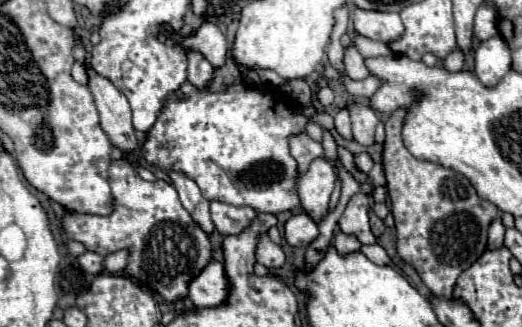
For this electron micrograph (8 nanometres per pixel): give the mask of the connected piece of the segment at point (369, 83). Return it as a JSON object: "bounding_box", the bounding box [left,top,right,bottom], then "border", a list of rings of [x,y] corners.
{"bounding_box":[342,74,382,98],"border":[[[372,74],[368,78],[364,78],[364,80],[358,80],[358,82],[356,80],[348,80],[344,76],[342,76],[342,80],[344,80],[348,92],[354,94],[354,96],[360,96],[360,98],[370,98],[382,86],[382,80],[372,76]]]}

